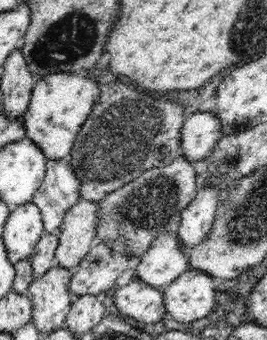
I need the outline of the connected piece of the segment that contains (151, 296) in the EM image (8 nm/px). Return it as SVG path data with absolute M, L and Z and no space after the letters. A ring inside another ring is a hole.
M135 272L130 274L126 285L115 291L113 298L122 316L132 317L142 324L155 323L168 316L163 290L146 283Z

